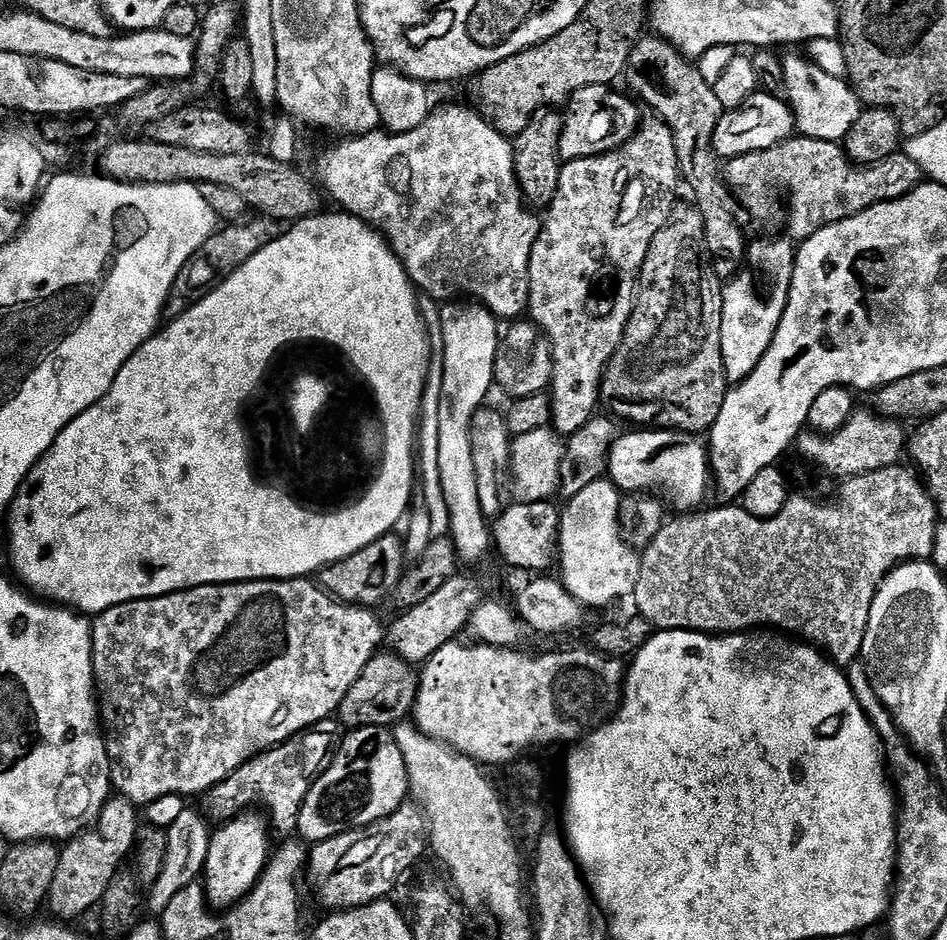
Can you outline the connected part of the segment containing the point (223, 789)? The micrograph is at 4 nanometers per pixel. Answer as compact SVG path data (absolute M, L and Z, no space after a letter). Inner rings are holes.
M321 722L275 748L261 752L254 759L247 760L241 768L234 770L234 774L216 785L214 795L221 810L227 814L236 814L251 809L255 800L265 800L272 810L275 831L277 828L280 832L295 833L300 823L300 808L304 805L308 791L312 789L312 781L320 775L333 755L337 743L335 740L336 728L332 722Z

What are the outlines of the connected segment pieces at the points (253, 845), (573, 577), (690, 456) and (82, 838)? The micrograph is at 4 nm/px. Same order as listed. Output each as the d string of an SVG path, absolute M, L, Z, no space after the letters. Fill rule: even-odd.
M248 810L243 814L233 815L229 820L232 821L222 825L218 832L212 834L212 842L202 873L211 899L220 906L235 906L260 881L260 875L268 867L270 859L270 848L268 852L270 824L267 819L264 821L256 810Z
M601 478L590 482L582 491L575 493L571 497L572 502L568 506L568 512L561 517L560 538L558 541L558 561L560 568L568 572L566 587L577 601L583 605L598 604L601 601L608 602L616 600L619 596L624 596L627 592L632 592L636 588L636 583L641 583L646 572L646 564L640 556L624 541L624 536L620 533L620 492L611 479Z
M660 428L657 432L628 432L617 435L612 446L612 454L608 458L608 467L613 481L630 488L672 488L676 500L685 504L685 509L692 510L703 505L708 496L708 476L710 480L710 444L692 432L667 432Z
M113 795L104 805L104 809L100 812L100 817L96 819L95 824L85 828L80 835L71 837L65 843L68 845L63 845L60 851L58 874L54 874L50 893L50 904L53 904L62 915L80 916L83 912L90 911L95 904L97 907L103 901L106 890L110 890L110 882L114 882L114 878L120 875L125 867L124 859L127 856L129 859L133 855L142 827L142 816L140 812L136 813L137 805L127 795L124 796Z

